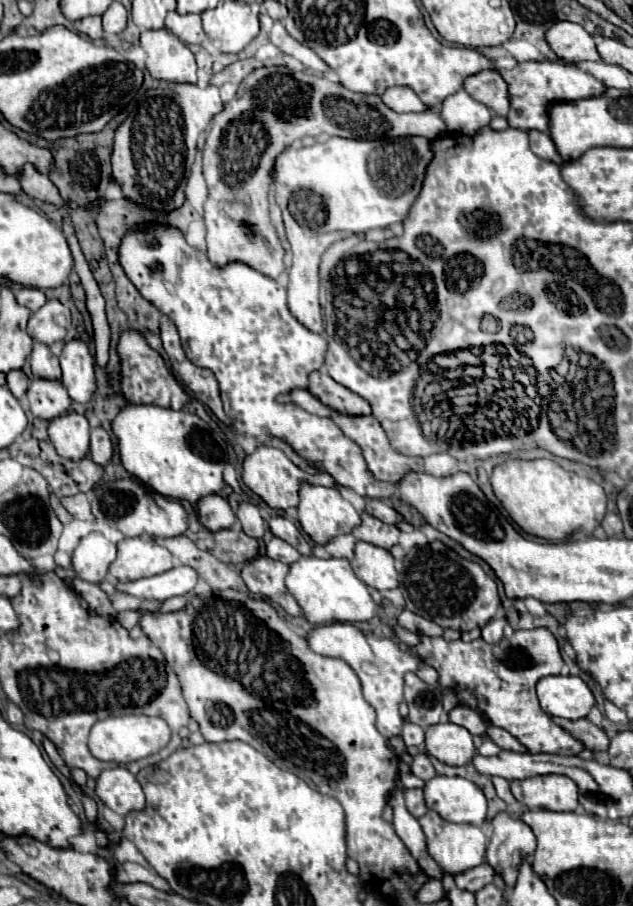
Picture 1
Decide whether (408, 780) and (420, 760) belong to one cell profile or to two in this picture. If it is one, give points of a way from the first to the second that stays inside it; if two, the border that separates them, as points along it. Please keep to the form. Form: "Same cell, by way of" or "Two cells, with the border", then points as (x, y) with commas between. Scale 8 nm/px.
Two cells, with the border (408, 769), (415, 776), (417, 776), (417, 778), (420, 778), (425, 782)

